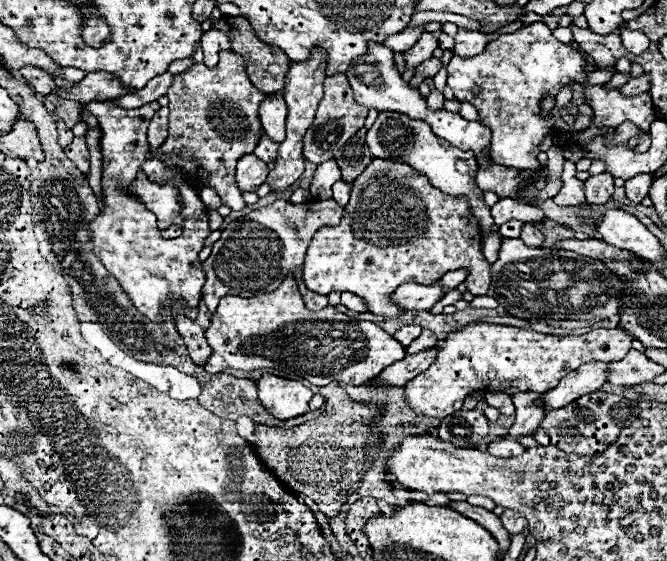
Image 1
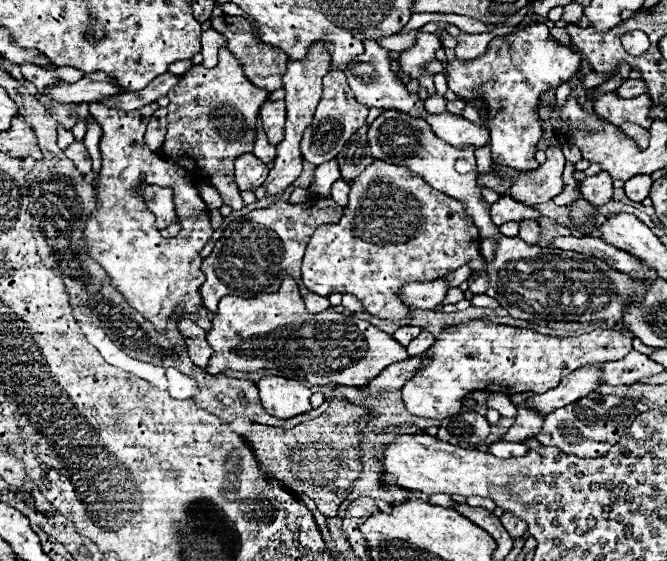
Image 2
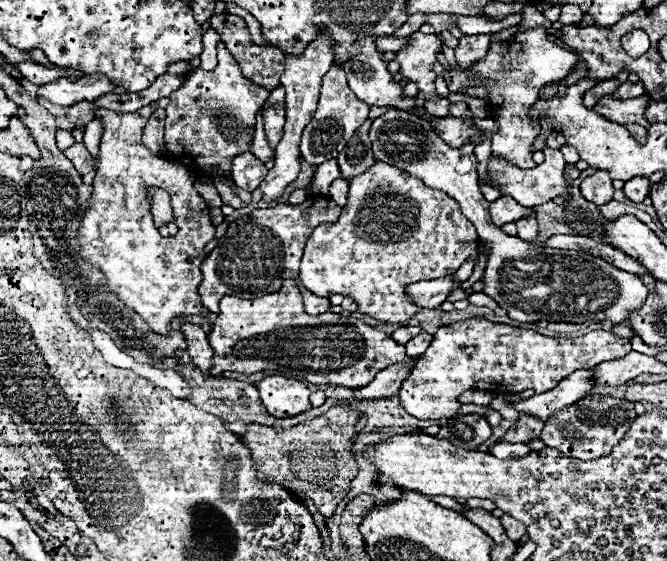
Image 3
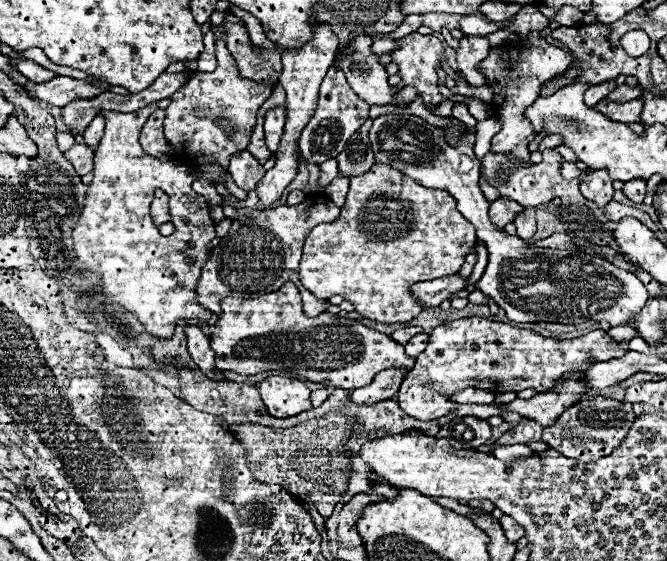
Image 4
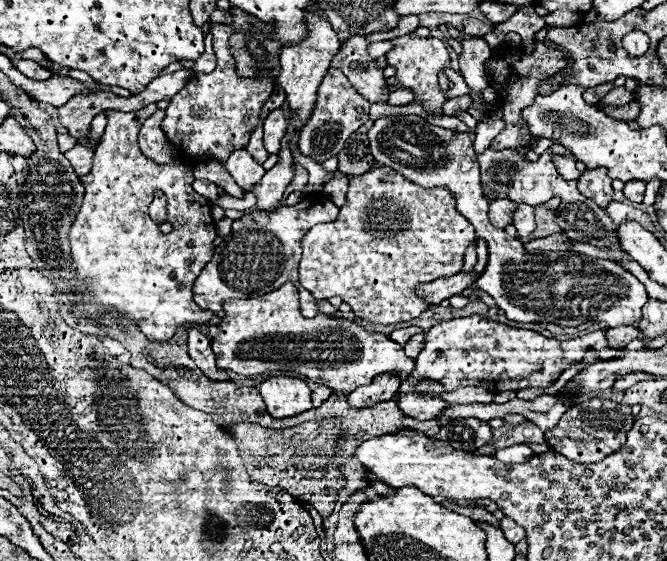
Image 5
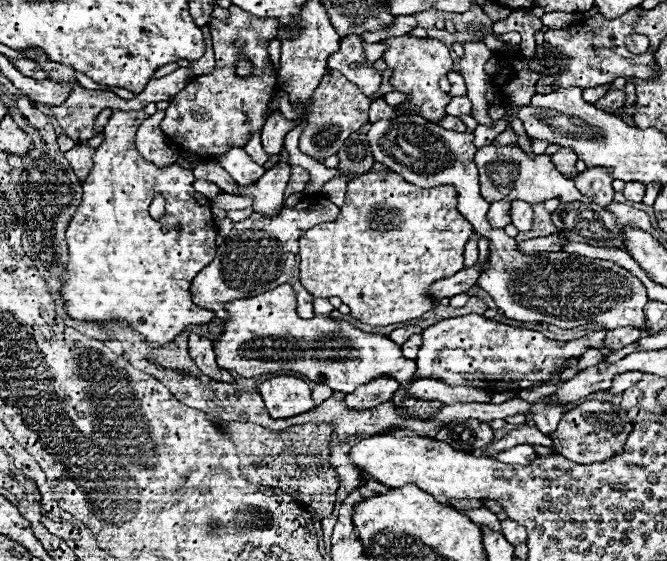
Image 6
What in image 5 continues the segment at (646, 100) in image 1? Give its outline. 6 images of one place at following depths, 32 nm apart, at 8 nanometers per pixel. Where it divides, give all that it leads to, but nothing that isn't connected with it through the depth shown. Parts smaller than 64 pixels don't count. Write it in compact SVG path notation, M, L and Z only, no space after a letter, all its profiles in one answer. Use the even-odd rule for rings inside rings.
M634 100L634 102L628 102L624 106L618 106L618 108L610 108L610 106L604 106L600 108L604 110L608 116L612 118L618 118L618 120L636 120L638 112L640 112L640 104Z

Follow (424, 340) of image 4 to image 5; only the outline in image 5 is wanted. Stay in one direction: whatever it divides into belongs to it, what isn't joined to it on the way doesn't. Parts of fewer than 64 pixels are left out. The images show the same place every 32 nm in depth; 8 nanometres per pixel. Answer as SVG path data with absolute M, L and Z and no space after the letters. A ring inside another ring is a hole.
M414 334L406 344L404 344L404 352L408 358L416 358L416 354L424 348L424 334Z

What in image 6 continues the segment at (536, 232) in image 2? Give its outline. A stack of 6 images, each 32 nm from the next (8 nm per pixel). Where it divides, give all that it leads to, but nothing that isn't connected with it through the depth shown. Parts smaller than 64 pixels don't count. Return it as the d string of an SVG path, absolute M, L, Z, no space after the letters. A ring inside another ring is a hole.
M512 200L510 216L512 216L512 224L520 232L528 232L532 228L532 208L530 208L530 204L526 204L522 200Z

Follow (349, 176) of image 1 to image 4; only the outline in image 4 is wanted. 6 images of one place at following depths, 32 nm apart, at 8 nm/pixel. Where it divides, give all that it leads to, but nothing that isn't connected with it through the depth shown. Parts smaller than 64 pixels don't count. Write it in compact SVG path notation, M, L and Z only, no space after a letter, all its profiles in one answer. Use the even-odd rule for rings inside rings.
M368 118L368 122L364 122L364 126L352 134L352 138L348 140L348 146L344 146L344 150L336 156L338 160L338 170L342 176L352 178L356 174L364 174L374 166L374 156L370 150L370 142L368 142L368 130L372 128L372 120Z

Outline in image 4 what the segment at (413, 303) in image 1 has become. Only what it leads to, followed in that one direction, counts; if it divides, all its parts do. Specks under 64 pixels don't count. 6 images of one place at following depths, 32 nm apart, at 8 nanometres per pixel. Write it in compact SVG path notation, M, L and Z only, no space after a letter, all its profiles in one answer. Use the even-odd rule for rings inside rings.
M456 274L456 276L436 278L430 282L418 282L412 286L412 292L426 308L434 308L434 306L440 306L444 300L448 300L452 294L464 290L466 284L468 284L468 278L462 278Z

